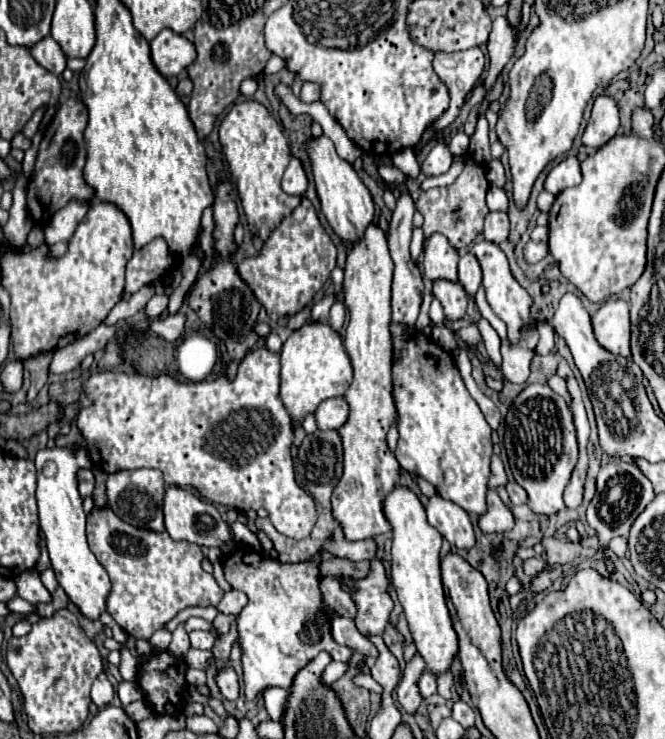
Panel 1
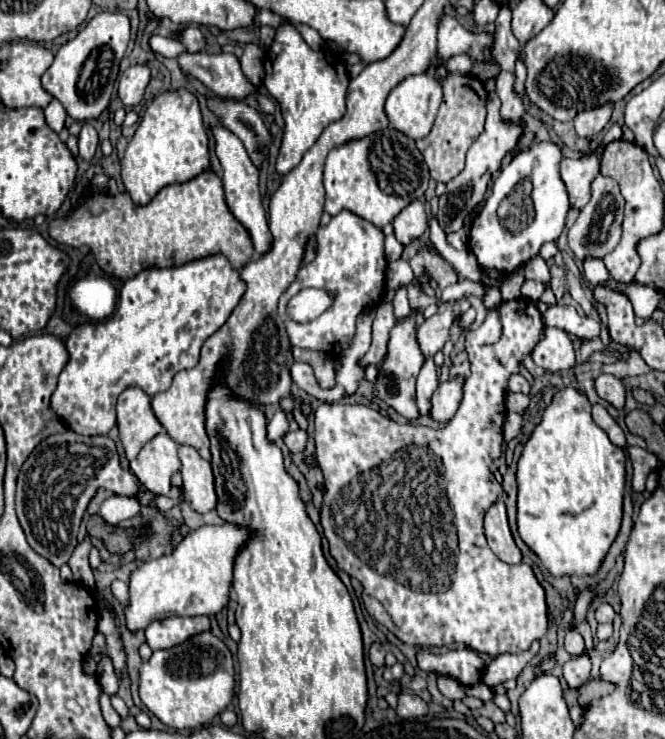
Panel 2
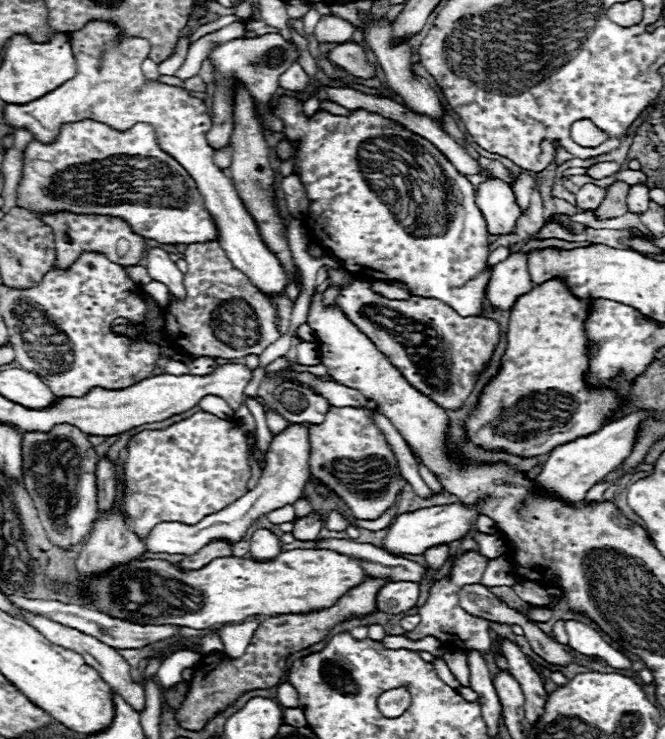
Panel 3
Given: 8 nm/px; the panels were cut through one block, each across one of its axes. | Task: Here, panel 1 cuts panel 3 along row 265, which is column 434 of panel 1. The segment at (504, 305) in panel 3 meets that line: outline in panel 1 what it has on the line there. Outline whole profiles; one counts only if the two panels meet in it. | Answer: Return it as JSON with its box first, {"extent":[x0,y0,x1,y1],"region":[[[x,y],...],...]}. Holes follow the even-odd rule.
{"extent":[426,496,476,552],"region":[[[434,496],[428,500],[426,506],[428,522],[460,552],[468,552],[476,546],[476,536],[472,530],[472,522],[468,514],[456,506],[454,502],[448,502],[440,496]]]}

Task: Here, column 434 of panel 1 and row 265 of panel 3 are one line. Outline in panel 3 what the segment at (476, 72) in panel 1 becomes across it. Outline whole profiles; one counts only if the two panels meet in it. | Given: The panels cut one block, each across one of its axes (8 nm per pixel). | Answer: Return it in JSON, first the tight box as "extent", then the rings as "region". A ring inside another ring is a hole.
{"extent":[36,212,146,268],"region":[[[56,212],[56,214],[36,214],[46,226],[54,228],[56,240],[56,266],[70,268],[82,252],[100,252],[106,254],[112,262],[120,266],[136,266],[146,250],[142,236],[138,236],[122,218],[116,216],[102,216],[102,214],[72,214],[72,212]],[[118,242],[124,242],[122,254],[118,252]]]}

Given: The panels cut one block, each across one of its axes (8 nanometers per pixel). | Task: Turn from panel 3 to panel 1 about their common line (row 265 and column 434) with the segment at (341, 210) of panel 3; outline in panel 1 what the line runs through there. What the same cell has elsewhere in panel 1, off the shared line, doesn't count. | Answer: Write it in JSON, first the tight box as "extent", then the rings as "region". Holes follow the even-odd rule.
{"extent":[390,326,492,514],"region":[[[390,326],[392,346],[396,352],[396,360],[392,366],[392,382],[394,382],[394,402],[398,410],[398,448],[396,458],[400,466],[410,474],[424,478],[430,482],[438,496],[450,500],[464,508],[468,514],[484,514],[486,512],[486,490],[490,478],[490,458],[492,458],[492,430],[484,420],[478,404],[468,394],[462,376],[458,374],[458,366],[454,366],[454,358],[442,346],[432,342],[428,336],[416,332],[410,338],[402,338],[406,330],[402,326]]]}

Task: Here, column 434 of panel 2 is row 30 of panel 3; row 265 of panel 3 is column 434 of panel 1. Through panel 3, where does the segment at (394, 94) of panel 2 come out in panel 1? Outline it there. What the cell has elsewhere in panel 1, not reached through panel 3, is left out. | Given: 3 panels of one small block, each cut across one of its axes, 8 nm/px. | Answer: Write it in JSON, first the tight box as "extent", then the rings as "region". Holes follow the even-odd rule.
{"extent":[424,234,458,282],"region":[[[432,234],[424,240],[424,276],[430,280],[452,280],[456,282],[458,250],[454,250],[444,234]]]}

